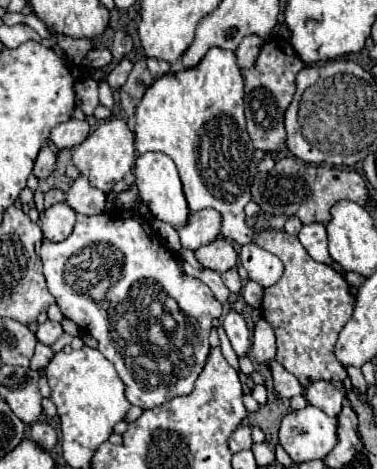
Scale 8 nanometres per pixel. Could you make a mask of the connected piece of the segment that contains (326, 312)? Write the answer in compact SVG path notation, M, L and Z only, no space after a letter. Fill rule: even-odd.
M266 229L256 235L254 243L274 253L284 263L282 277L266 287L262 297L262 317L274 327L276 335L276 361L290 371L304 389L314 379L326 379L328 383L342 387L346 369L334 357L334 343L354 313L356 297L350 293L350 285L330 265L314 261L294 235Z

